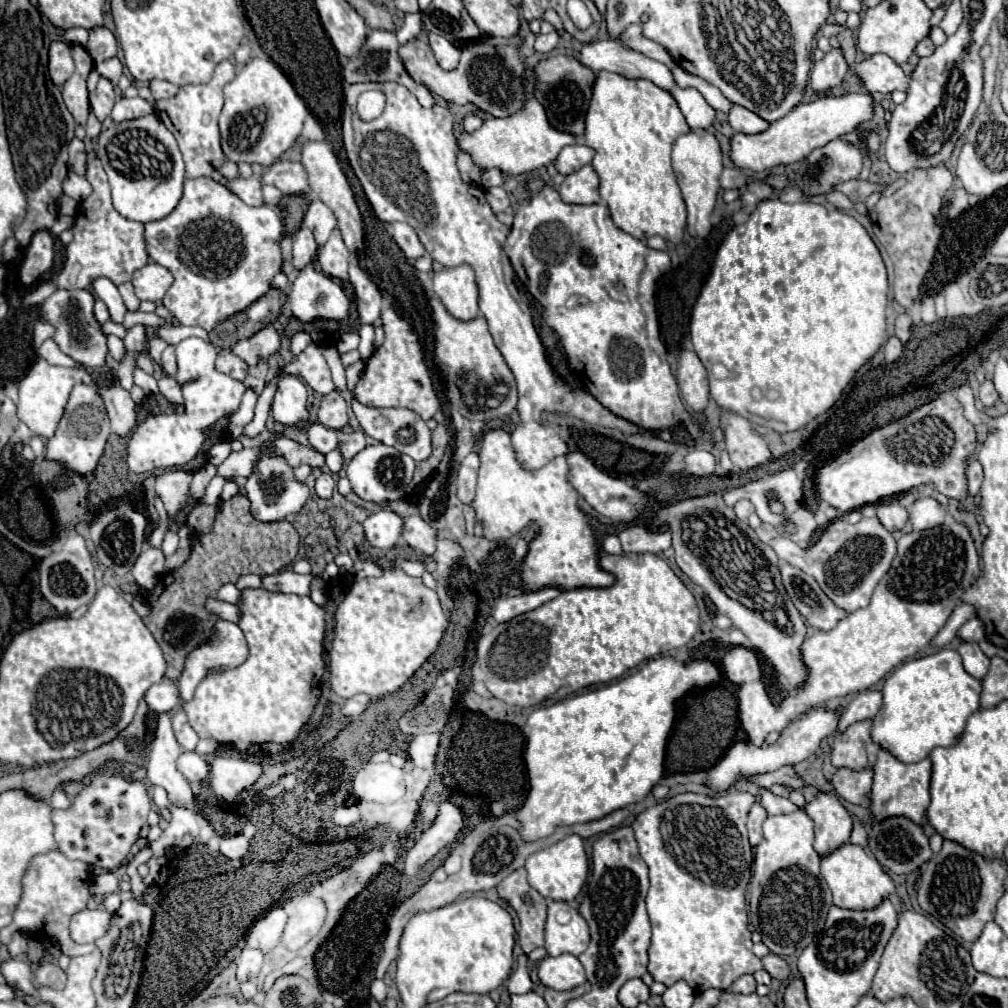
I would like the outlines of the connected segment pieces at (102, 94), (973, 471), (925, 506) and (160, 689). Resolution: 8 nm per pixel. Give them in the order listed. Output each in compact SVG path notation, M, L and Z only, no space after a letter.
M100 77L98 87L96 87L94 95L92 95L92 107L94 107L94 113L96 113L96 117L100 121L104 121L110 115L110 111L114 107L114 101L116 101L114 85L106 77Z
M970 459L970 465L968 465L968 489L970 489L970 497L978 495L980 491L980 485L982 485L982 465L980 461L976 459Z
M924 497L918 499L912 507L910 507L910 521L914 531L924 531L924 529L932 529L944 523L946 517L946 509L932 497Z
M172 681L152 685L144 695L148 707L156 713L170 713L180 705L180 691Z

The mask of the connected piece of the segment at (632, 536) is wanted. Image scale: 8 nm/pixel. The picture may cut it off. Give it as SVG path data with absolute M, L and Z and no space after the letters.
M630 525L620 535L622 549L626 553L656 553L660 555L670 547L670 531L650 531L644 525Z

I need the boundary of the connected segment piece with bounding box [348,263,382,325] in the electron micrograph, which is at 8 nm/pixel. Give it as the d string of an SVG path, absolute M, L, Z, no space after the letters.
M350 265L350 283L356 289L356 303L358 303L358 315L362 325L374 325L380 319L380 305L382 305L382 293L374 279L364 273L358 265Z

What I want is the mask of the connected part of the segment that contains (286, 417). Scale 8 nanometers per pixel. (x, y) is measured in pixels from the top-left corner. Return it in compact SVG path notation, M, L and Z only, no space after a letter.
M294 375L282 377L272 403L272 415L282 425L300 427L300 429L308 425L310 421L308 389L298 377Z

